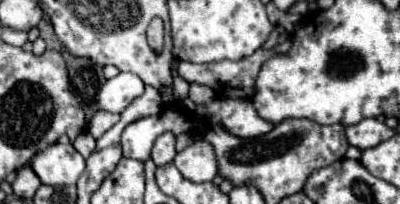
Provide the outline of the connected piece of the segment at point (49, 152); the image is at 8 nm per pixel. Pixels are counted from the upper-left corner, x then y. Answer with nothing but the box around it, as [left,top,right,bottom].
[32,144,84,186]

